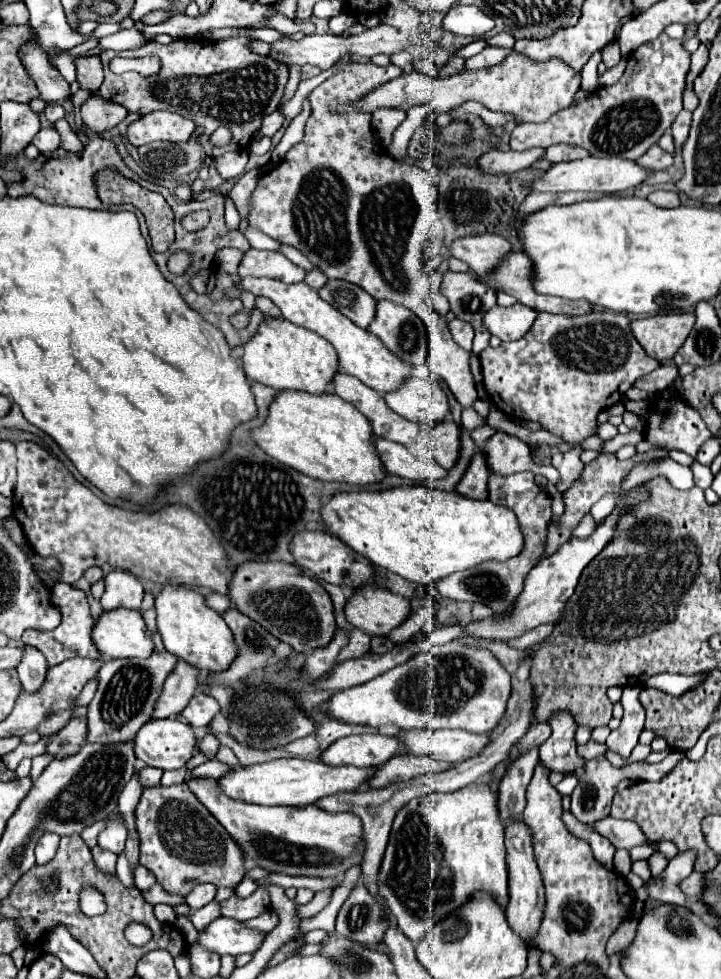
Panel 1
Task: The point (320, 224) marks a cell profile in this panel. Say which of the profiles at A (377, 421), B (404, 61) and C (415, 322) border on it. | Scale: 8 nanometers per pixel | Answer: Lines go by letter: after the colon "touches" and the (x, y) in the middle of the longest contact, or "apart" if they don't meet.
A: apart
B: touches (397, 66)
C: touches (410, 311)

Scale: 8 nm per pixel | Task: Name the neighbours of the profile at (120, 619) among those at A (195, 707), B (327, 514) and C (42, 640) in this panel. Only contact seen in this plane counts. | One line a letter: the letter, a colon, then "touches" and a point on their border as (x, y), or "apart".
A: apart
B: apart
C: touches (92, 640)

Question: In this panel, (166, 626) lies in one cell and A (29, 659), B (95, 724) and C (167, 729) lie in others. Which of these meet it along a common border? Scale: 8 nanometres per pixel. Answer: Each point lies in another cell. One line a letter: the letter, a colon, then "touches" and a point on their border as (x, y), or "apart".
A: apart
B: touches (161, 637)
C: apart

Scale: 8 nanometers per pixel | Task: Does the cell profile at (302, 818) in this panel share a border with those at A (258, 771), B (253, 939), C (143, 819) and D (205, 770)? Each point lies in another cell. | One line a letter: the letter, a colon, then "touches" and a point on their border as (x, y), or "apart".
A: touches (257, 803)
B: apart
C: touches (218, 821)
D: touches (202, 778)

